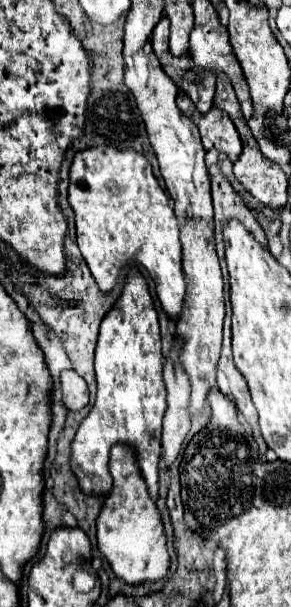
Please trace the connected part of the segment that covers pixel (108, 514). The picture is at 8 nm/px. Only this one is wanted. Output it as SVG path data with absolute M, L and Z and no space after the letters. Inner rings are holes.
M116 444L110 452L110 472L114 486L104 500L102 512L96 520L98 528L98 548L102 556L110 562L114 574L128 584L138 584L142 580L160 580L170 568L170 556L166 550L166 530L150 498L140 466L136 464L136 452L130 446Z

